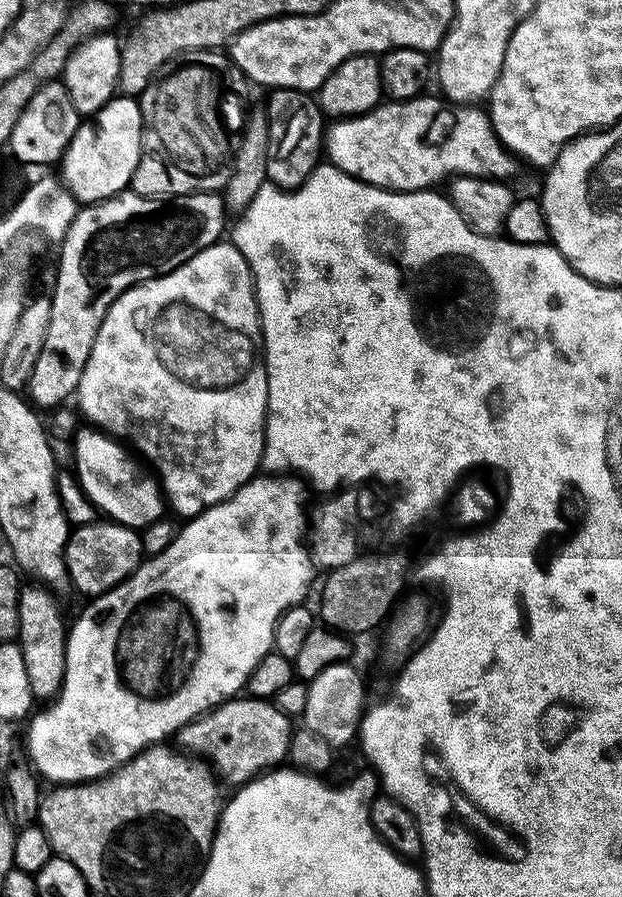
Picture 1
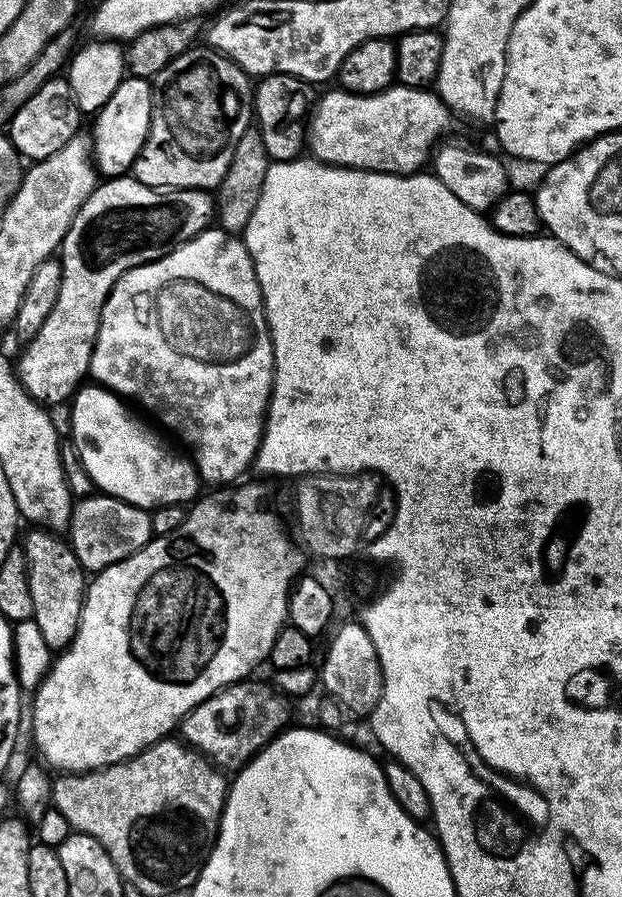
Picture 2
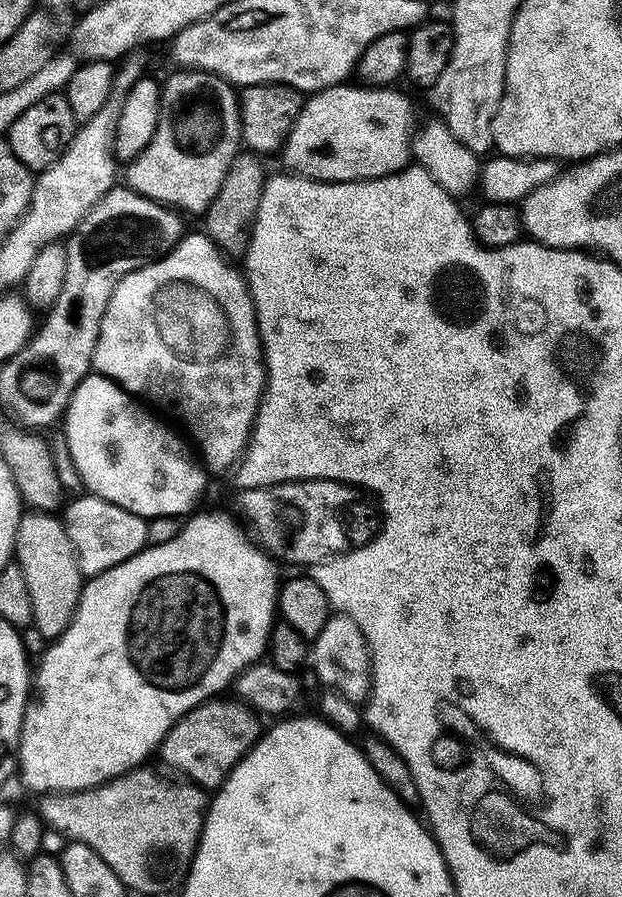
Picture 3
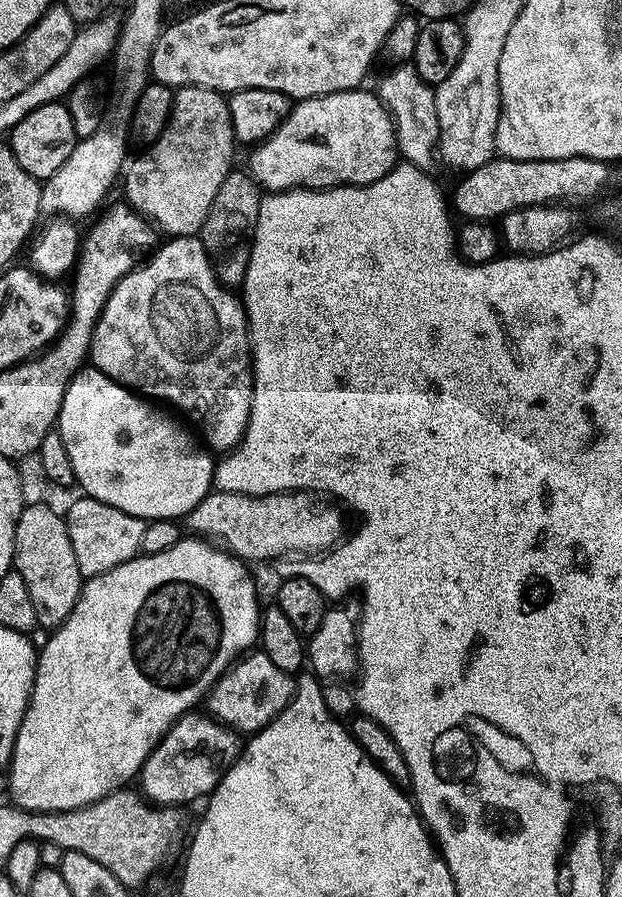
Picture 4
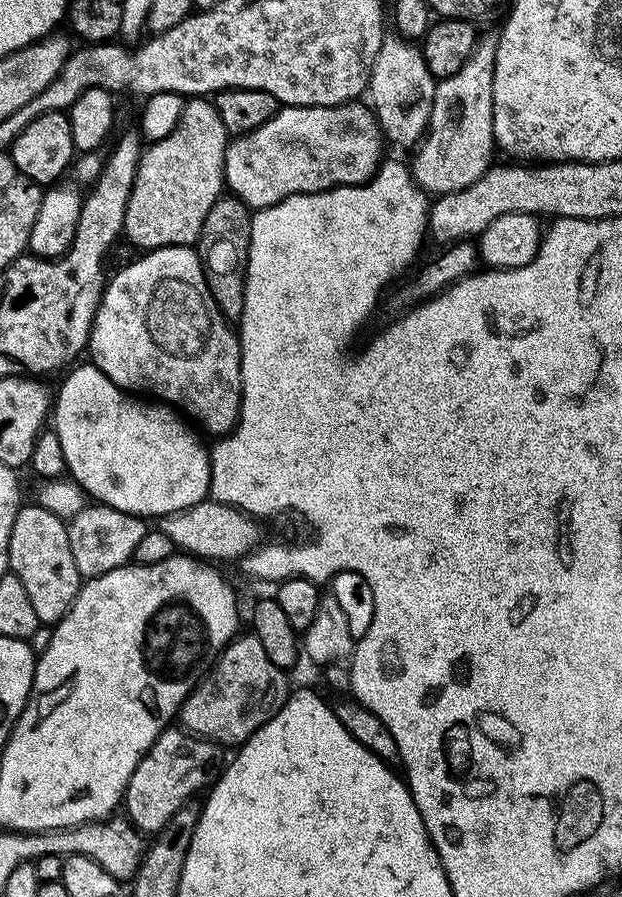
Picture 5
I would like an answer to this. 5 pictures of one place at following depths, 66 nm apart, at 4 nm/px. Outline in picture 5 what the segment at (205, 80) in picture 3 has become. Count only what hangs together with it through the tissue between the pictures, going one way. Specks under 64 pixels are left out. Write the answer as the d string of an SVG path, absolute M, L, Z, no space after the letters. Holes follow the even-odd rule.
M192 98L185 103L178 126L161 140L149 143L143 149L140 165L136 171L136 181L130 194L128 209L124 215L123 235L140 250L192 246L199 241L202 222L210 214L210 206L220 199L225 191L224 159L230 143L230 134L222 126L215 103L208 98Z

